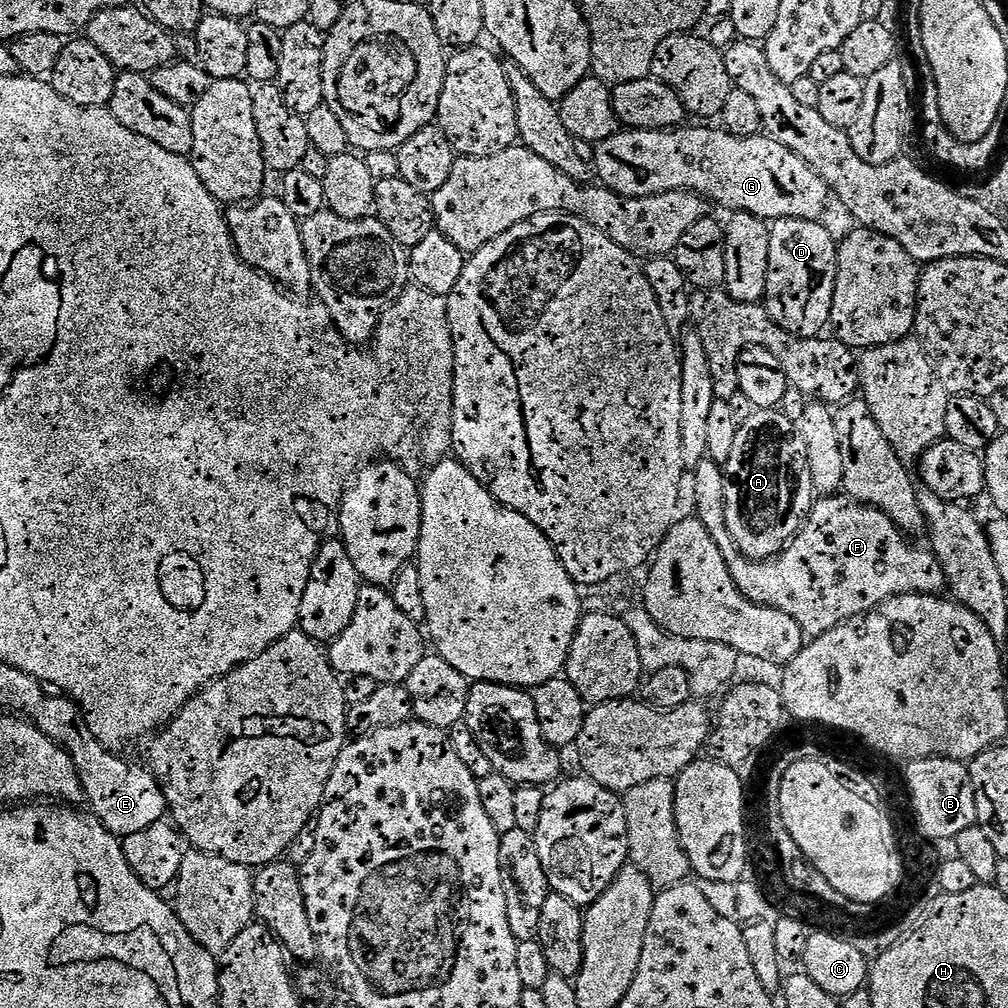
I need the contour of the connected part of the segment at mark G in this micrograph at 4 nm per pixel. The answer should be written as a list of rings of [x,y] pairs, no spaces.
[[[681,126],[679,128],[642,128],[639,130],[618,130],[610,138],[606,138],[598,145],[595,145],[596,162],[594,160],[594,172],[598,177],[599,183],[605,188],[609,188],[611,192],[617,192],[619,196],[657,196],[658,194],[666,194],[667,192],[696,192],[705,200],[713,205],[721,204],[722,207],[728,208],[729,213],[749,212],[756,215],[760,220],[771,222],[773,220],[785,220],[786,218],[798,218],[799,220],[819,220],[824,208],[828,205],[830,193],[826,182],[822,182],[822,178],[818,178],[818,174],[814,174],[814,170],[810,166],[806,166],[806,162],[802,162],[802,158],[798,158],[798,154],[794,154],[794,150],[786,150],[786,146],[782,146],[782,142],[774,142],[766,134],[751,136],[750,138],[738,138],[734,134],[724,131],[723,127],[716,128],[688,128],[689,126]]]

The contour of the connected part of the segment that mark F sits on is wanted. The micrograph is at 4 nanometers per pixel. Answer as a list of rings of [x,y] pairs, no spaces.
[[[707,458],[698,462],[691,473],[692,492],[696,495],[695,519],[706,526],[710,538],[722,550],[722,558],[726,558],[726,566],[730,570],[730,578],[738,586],[738,590],[755,604],[767,608],[782,610],[782,614],[790,614],[798,626],[802,626],[805,637],[815,638],[834,630],[840,624],[846,624],[865,616],[877,608],[882,601],[891,596],[902,594],[922,594],[934,596],[943,593],[946,588],[944,567],[938,562],[936,553],[927,547],[919,548],[911,544],[909,537],[900,531],[898,525],[882,510],[870,505],[860,504],[845,494],[821,496],[813,503],[804,525],[797,530],[795,536],[784,545],[784,549],[771,560],[752,560],[737,548],[729,532],[729,517],[726,515],[724,500],[724,469]]]

